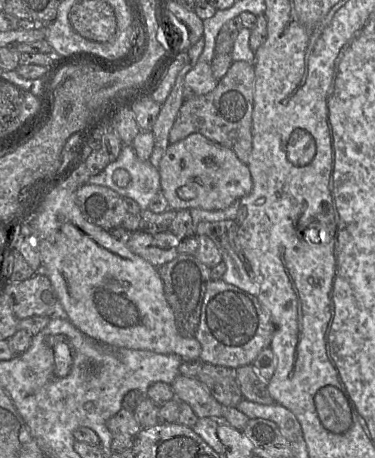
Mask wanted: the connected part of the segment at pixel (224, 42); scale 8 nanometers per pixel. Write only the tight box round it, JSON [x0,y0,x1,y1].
[215,17,254,65]

